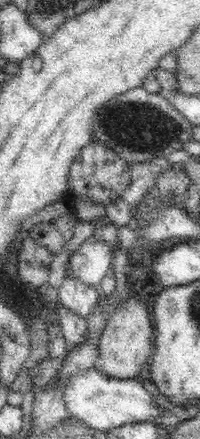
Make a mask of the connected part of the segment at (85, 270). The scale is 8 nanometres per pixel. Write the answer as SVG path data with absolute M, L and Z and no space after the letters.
M89 235L89 238L82 242L69 258L71 268L77 276L75 281L97 288L105 279L114 255L113 245Z

